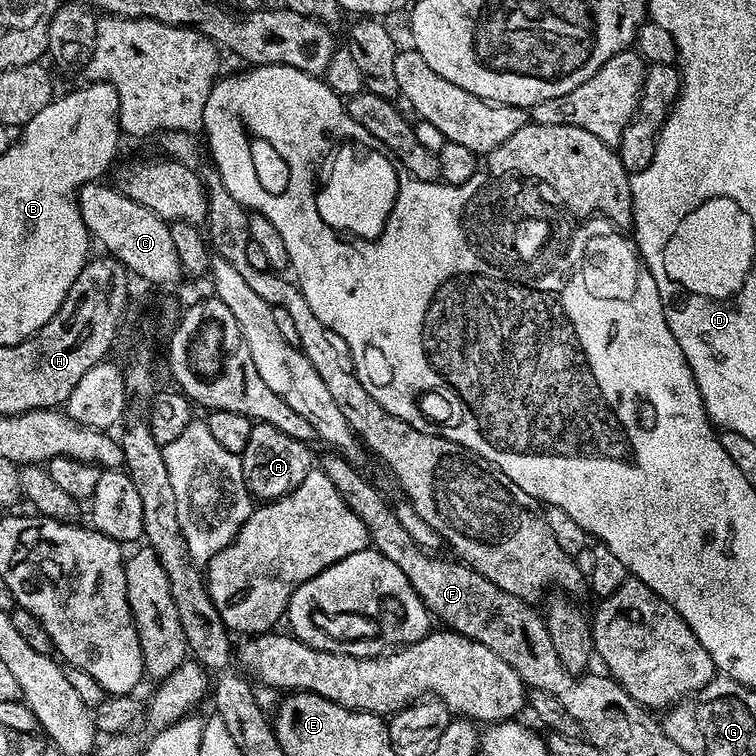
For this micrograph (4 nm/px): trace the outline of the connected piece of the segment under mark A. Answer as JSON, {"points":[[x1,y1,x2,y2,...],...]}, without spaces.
{"points":[[253,423,250,438,246,441,246,450,239,456,242,478,250,495,260,502,271,502,282,496,289,496,313,471,314,464,308,447,305,441,287,436,273,424]]}

